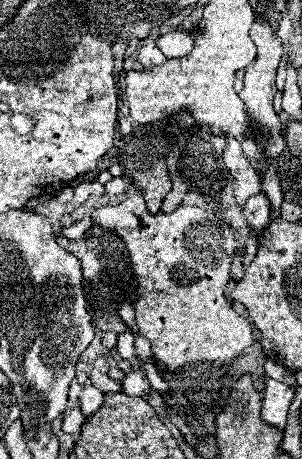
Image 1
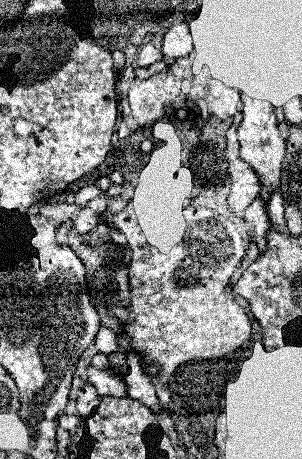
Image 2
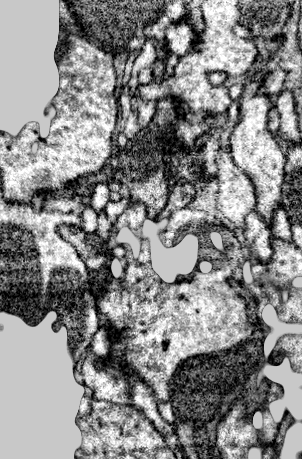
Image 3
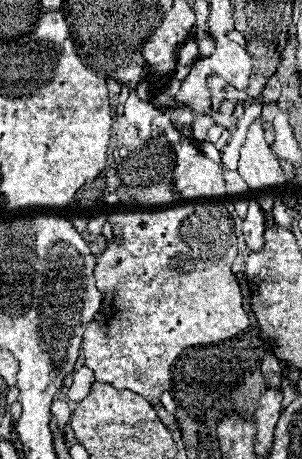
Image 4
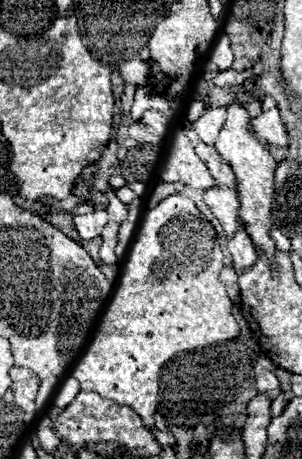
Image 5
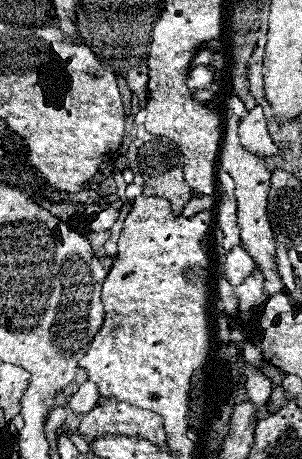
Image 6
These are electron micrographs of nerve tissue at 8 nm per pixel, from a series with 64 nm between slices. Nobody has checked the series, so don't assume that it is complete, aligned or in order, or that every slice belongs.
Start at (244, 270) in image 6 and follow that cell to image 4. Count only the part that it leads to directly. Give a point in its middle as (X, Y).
(254, 227)

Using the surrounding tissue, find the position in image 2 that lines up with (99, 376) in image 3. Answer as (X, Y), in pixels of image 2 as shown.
(102, 372)

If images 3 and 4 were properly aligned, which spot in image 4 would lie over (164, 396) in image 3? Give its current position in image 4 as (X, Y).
(164, 379)

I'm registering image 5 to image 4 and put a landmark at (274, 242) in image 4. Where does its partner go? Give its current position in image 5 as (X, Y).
(266, 255)

